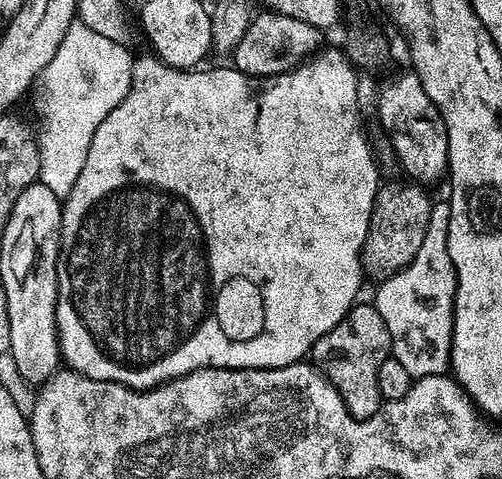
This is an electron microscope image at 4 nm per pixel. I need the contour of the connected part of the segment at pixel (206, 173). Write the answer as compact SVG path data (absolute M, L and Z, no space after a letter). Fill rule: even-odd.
M332 49L326 52L325 62L333 69L334 92L345 94L342 96L341 102L321 102L316 88L313 87L317 82L317 74L313 71L309 60L302 61L292 70L286 70L283 74L267 78L250 77L236 68L228 68L229 70L205 70L206 68L176 70L156 56L138 57L134 61L131 72L131 88L127 92L127 96L111 111L107 120L103 120L103 124L99 124L99 128L95 128L95 136L91 140L91 148L87 148L87 160L83 160L83 168L79 172L79 178L75 180L75 186L71 188L61 204L61 249L57 252L57 307L55 308L54 320L56 322L56 344L59 347L60 357L68 369L73 370L76 374L81 374L84 378L99 382L117 382L120 386L139 391L151 390L154 386L160 386L163 382L172 382L173 379L181 378L196 370L274 370L302 361L324 334L331 332L331 328L335 328L335 324L339 324L339 320L343 320L349 315L349 311L358 301L357 293L361 290L361 282L363 283L360 269L361 249L363 248L363 240L367 236L373 201L377 199L379 181L377 182L377 168L373 164L369 148L361 134L361 122L353 115L357 110L358 73L346 61L340 49Z

